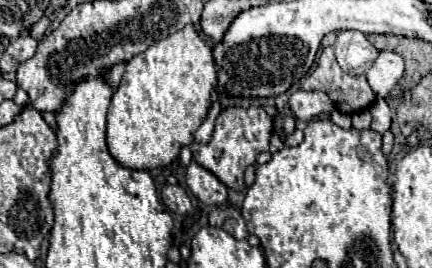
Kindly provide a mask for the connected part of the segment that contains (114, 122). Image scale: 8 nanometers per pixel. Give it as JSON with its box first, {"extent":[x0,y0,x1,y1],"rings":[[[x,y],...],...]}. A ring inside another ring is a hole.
{"extent":[107,24,217,170],"rings":[[[187,24],[175,34],[155,42],[149,50],[133,56],[123,72],[121,84],[111,98],[111,106],[107,112],[107,148],[109,154],[125,168],[135,170],[155,170],[169,166],[183,146],[193,142],[195,130],[203,124],[209,112],[209,98],[217,84],[217,70],[211,56],[211,48],[199,36],[199,32]]]}

